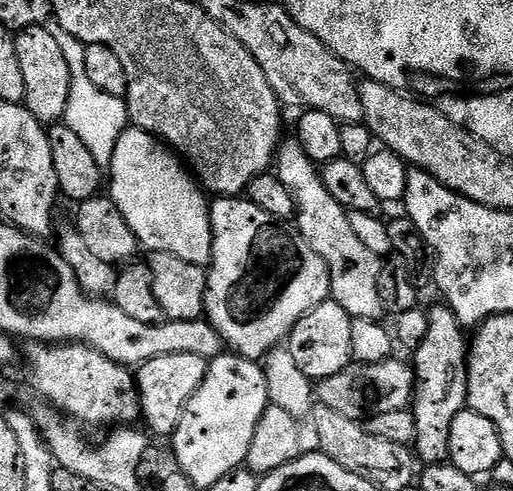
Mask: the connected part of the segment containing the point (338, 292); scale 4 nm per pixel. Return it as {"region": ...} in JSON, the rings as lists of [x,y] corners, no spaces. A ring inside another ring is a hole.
{"region":[[[297,140],[284,141],[277,155],[277,173],[281,184],[289,188],[295,197],[297,229],[301,237],[307,241],[309,248],[317,252],[325,260],[331,273],[331,298],[352,319],[364,318],[373,321],[384,317],[385,311],[381,304],[381,292],[377,292],[377,280],[381,276],[383,262],[353,233],[349,224],[349,213],[344,210],[333,196],[329,196],[325,184],[319,175],[320,167],[305,156],[305,148]]]}

